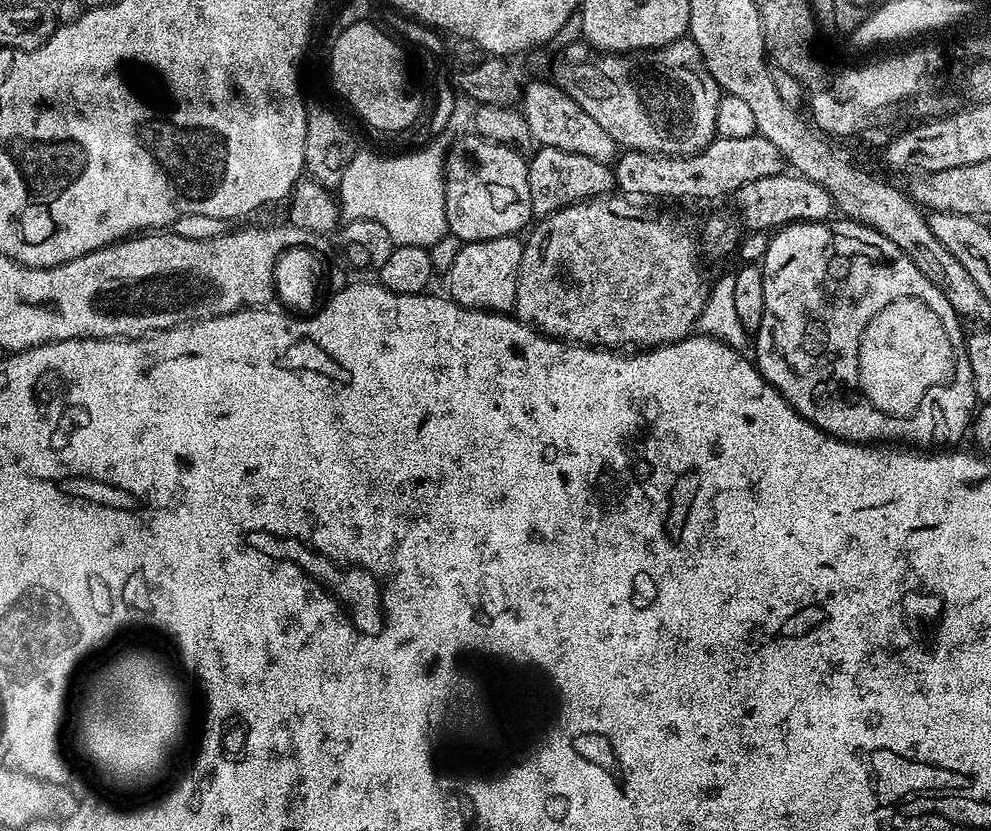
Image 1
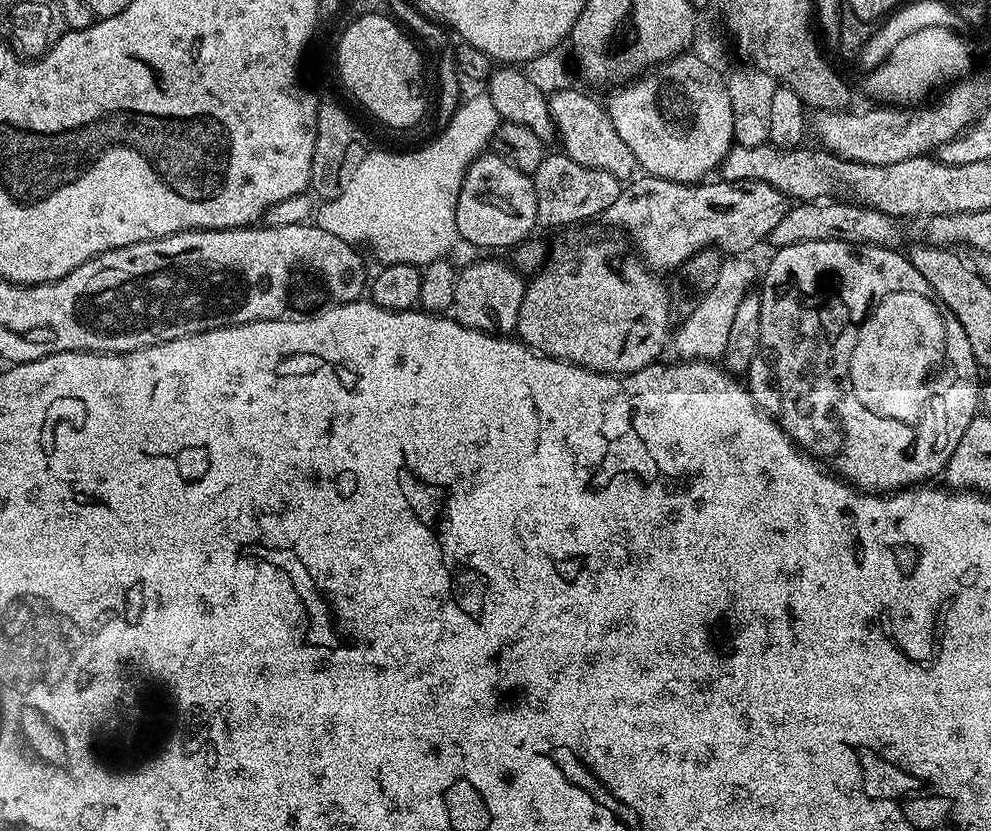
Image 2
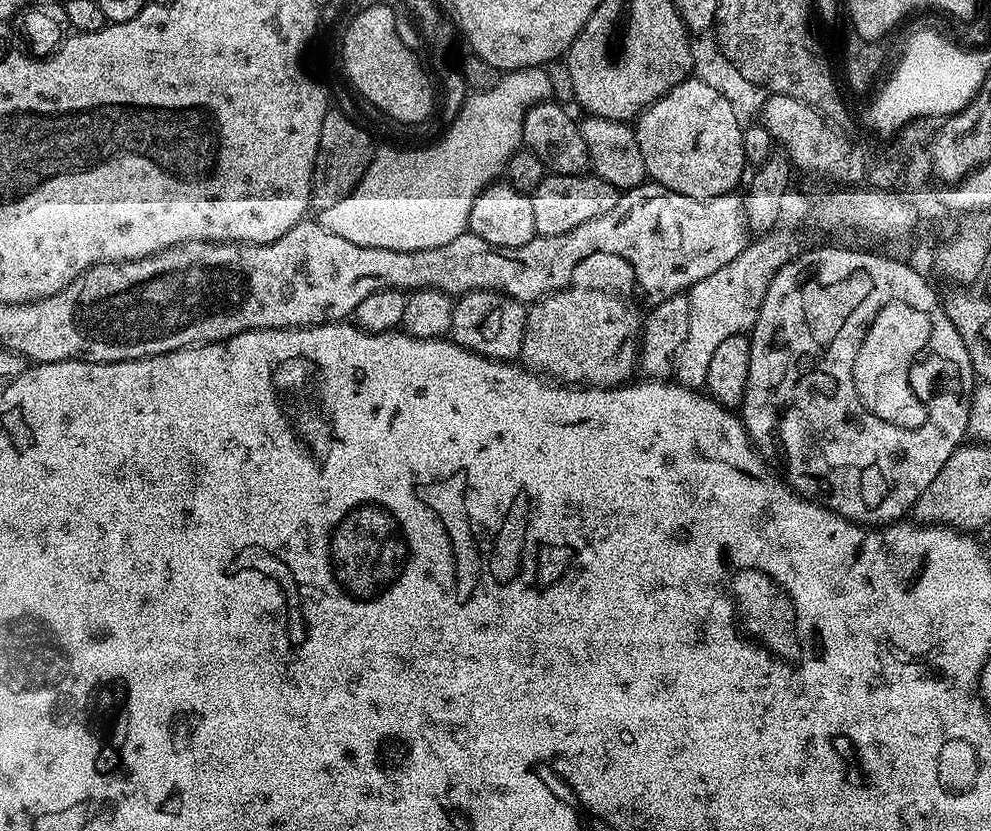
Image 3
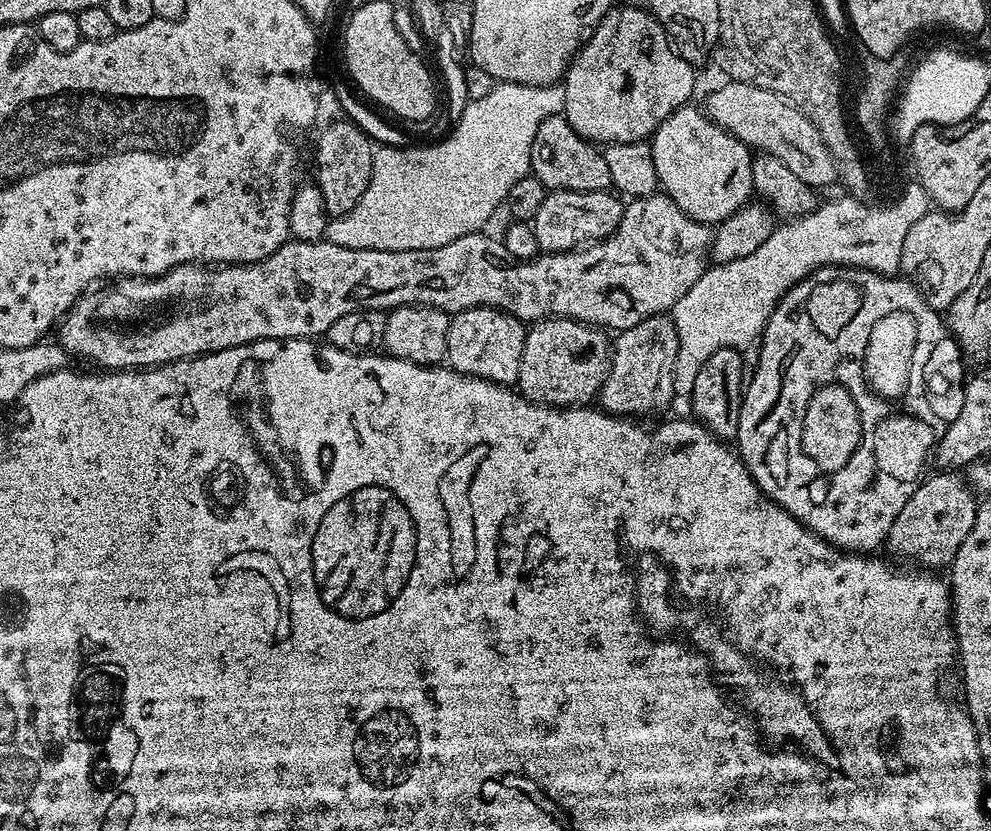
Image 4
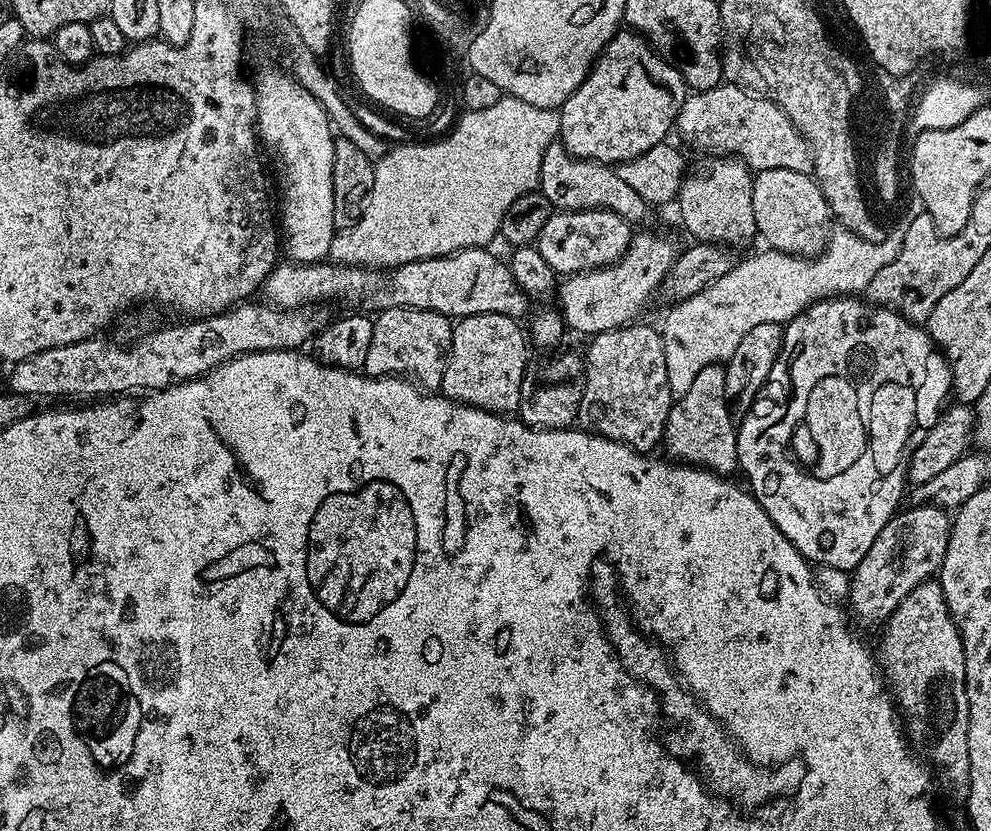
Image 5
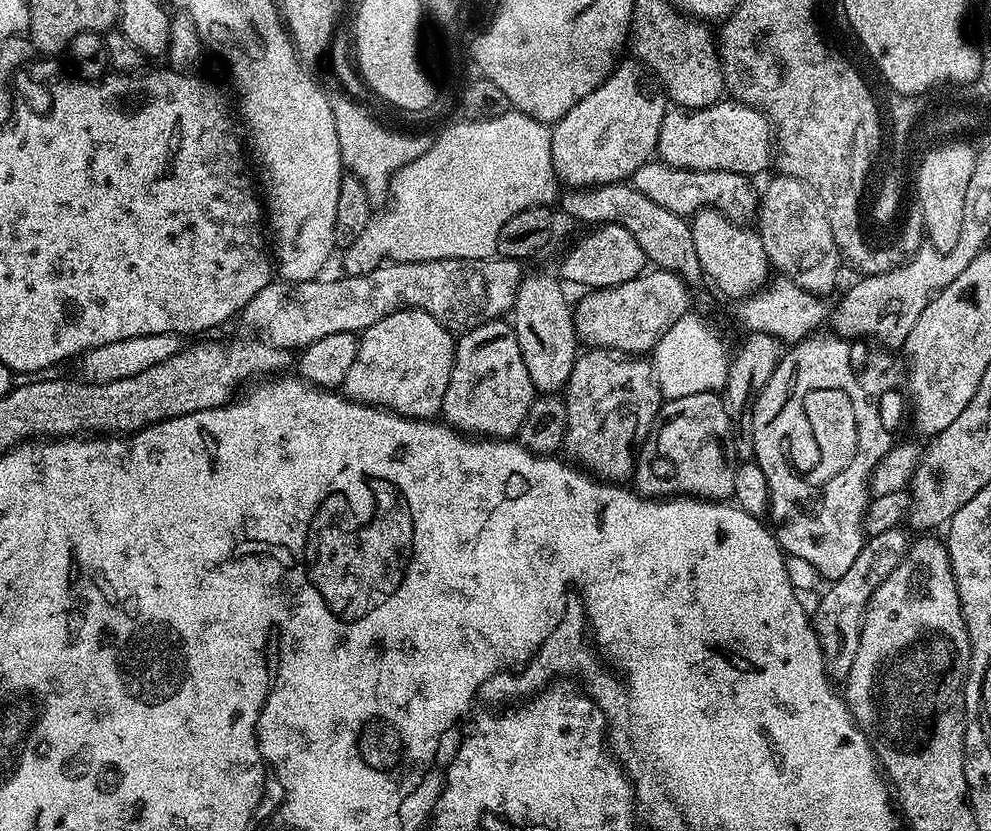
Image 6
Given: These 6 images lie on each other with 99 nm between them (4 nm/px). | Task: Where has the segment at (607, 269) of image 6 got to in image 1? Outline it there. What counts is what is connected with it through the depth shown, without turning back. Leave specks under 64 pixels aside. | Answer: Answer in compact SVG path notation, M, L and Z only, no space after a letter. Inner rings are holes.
M543 146L537 147L532 154L528 160L528 177L533 217L543 218L572 204L607 196L616 188L615 171L602 162L594 162L594 158L586 158L586 154L572 154L570 150Z

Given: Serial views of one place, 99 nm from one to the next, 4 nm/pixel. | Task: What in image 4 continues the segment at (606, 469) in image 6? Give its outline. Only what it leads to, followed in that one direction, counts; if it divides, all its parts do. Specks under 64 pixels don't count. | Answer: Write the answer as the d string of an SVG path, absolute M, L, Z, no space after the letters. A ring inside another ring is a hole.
M671 315L651 316L638 322L638 326L619 329L610 347L612 359L608 362L608 377L604 379L598 397L599 407L603 411L609 414L648 416L651 412L662 411L674 400L674 362L678 358L678 330Z

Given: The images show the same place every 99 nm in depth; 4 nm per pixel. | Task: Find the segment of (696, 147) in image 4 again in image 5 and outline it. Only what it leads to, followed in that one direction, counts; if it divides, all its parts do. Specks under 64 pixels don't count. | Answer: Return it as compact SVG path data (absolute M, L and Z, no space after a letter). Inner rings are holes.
M708 158L696 173L685 175L684 184L680 187L678 205L680 220L686 231L701 244L719 244L733 246L744 244L747 240L756 240L758 233L754 222L754 202L752 201L753 173L744 165L743 160L735 158Z

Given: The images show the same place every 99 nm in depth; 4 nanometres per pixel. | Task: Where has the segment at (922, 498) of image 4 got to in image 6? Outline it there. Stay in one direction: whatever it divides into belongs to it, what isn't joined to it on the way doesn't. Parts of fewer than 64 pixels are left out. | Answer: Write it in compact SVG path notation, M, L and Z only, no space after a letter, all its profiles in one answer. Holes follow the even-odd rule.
M903 527L891 528L877 536L865 539L858 558L850 565L850 570L842 574L842 578L831 581L827 585L828 593L820 600L816 612L811 617L812 626L818 634L820 649L824 655L824 665L828 667L828 675L833 681L847 681L850 666L854 666L854 658L858 654L858 642L864 625L864 611L872 597L872 592L892 573L904 560L910 547L910 539Z

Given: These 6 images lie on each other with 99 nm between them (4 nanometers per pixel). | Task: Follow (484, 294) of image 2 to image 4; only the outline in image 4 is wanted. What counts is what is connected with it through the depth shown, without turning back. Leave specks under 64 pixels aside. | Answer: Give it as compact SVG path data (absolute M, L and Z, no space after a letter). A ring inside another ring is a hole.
M471 308L455 313L449 322L446 335L446 364L453 372L461 372L464 376L477 376L495 384L512 386L518 378L518 366L522 366L522 346L526 342L528 328L525 321L514 318L509 312L497 308Z

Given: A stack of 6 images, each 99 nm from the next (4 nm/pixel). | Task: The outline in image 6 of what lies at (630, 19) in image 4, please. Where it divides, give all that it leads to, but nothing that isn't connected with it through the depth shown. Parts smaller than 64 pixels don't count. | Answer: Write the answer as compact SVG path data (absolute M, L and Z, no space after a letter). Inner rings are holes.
M635 58L621 59L613 68L612 72L601 82L600 85L590 94L586 94L586 98L582 98L582 102L578 102L567 112L561 120L557 120L551 125L552 130L552 165L556 171L556 179L561 185L567 186L569 189L577 188L596 188L599 184L618 184L627 181L634 174L634 170L638 170L638 166L647 164L653 159L656 152L656 142L658 140L658 130L662 128L662 118L666 111L666 97L651 72Z

